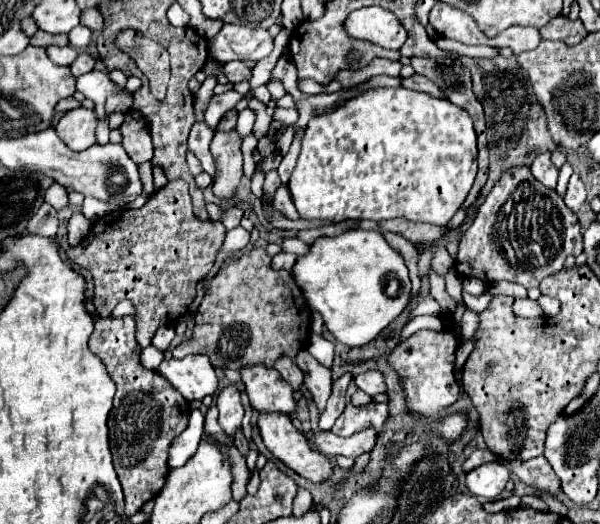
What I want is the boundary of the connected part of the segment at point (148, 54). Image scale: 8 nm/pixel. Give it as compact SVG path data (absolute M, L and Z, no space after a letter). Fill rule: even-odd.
M123 30L119 36L115 36L115 44L137 62L141 72L148 78L151 94L157 100L162 100L171 74L167 50L137 30Z

